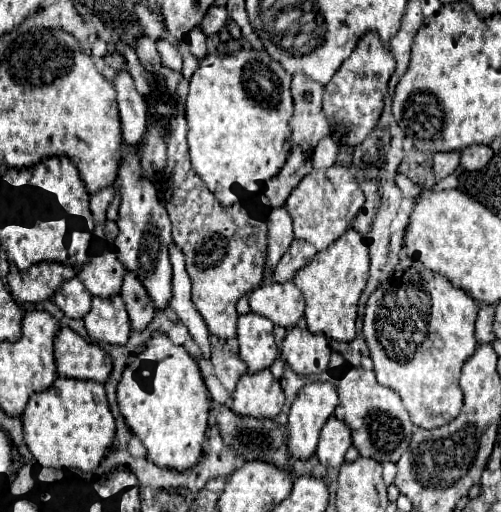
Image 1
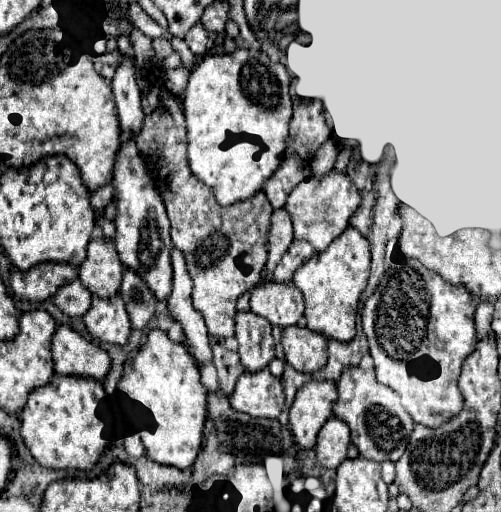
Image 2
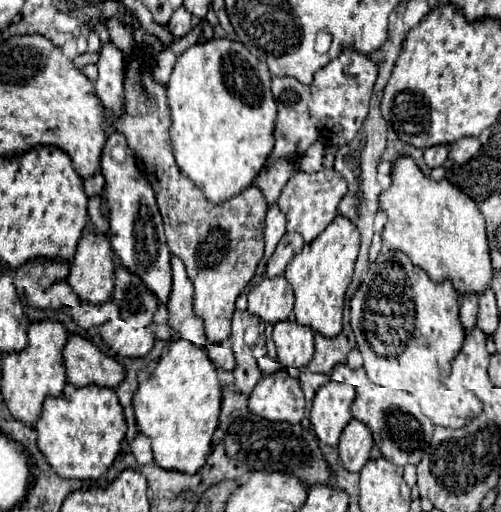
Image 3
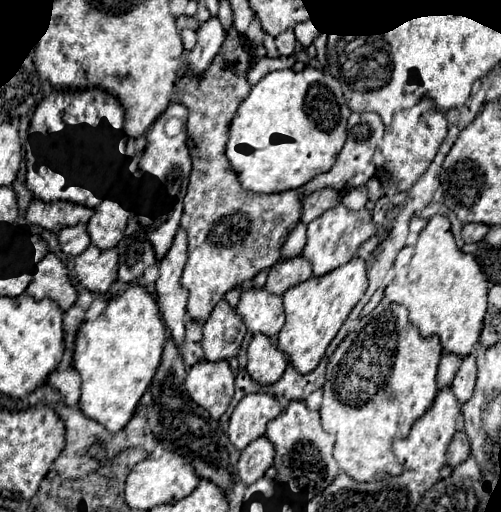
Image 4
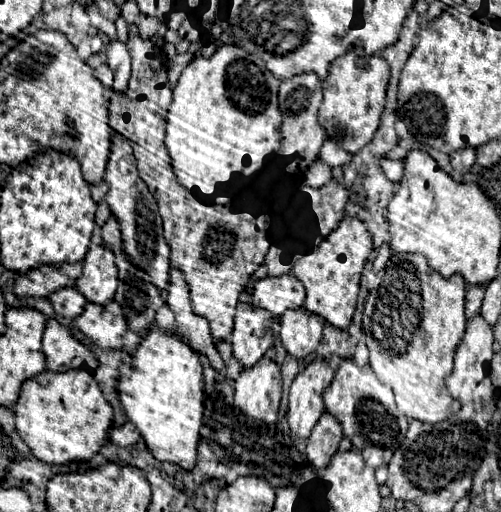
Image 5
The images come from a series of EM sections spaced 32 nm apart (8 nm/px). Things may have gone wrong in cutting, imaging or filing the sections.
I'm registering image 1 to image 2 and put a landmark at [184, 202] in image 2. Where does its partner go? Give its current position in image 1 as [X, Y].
[184, 202]

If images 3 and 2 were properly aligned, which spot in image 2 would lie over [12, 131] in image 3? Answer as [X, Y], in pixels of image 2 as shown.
[22, 137]

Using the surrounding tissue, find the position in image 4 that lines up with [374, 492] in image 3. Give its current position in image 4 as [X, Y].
[256, 511]

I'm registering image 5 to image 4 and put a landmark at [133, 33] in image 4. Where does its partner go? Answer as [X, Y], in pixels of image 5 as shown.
[62, 91]

